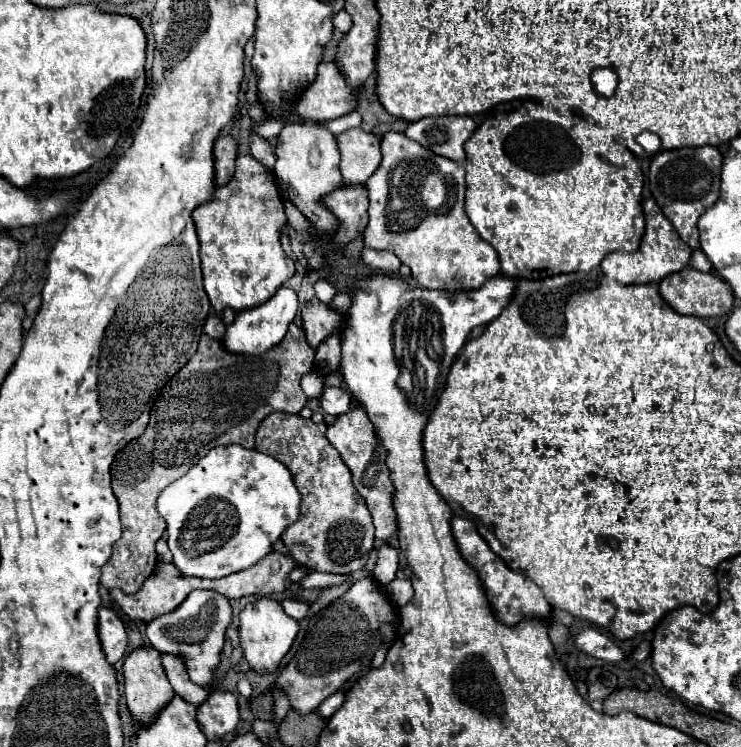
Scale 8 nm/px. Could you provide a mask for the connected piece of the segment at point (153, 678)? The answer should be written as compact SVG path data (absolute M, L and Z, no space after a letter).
M143 647L143 649L133 651L123 663L123 677L125 677L127 707L131 711L135 725L149 727L159 717L159 711L163 711L175 697L175 691L173 691L173 687L165 675L165 669L161 665L159 651L155 651L153 647Z

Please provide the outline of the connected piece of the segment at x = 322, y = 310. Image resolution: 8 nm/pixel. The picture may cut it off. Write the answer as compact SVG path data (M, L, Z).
M317 297L307 301L307 305L301 311L301 317L303 317L303 331L307 335L307 343L313 349L317 349L319 343L323 343L333 333L343 333L343 329L347 327L345 315L321 303Z

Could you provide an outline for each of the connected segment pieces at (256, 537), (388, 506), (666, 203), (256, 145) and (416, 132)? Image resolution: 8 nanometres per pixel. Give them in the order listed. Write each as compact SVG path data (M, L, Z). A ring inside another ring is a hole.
M227 445L211 449L197 465L193 465L179 481L173 481L157 499L157 511L167 521L167 543L173 553L173 563L183 575L219 579L243 571L263 559L281 533L299 517L301 495L291 473L279 461L255 449Z
M353 405L345 415L339 415L333 425L327 429L327 439L329 443L341 453L343 463L351 469L353 473L353 485L361 493L361 497L367 503L367 509L373 515L373 525L375 525L375 537L381 541L387 541L391 535L397 533L399 523L397 523L397 513L393 507L393 483L391 483L391 471L385 463L387 459L387 449L381 447L379 437L375 433L373 423L369 421L365 409L361 405Z
M683 147L673 151L659 151L651 159L649 167L649 189L655 203L661 207L665 217L671 221L679 237L691 247L699 247L697 221L719 197L719 175L721 155L715 147Z
M265 115L263 121L255 123L253 129L249 131L249 147L251 147L251 155L253 155L259 163L263 163L265 167L273 169L273 151L271 151L271 143L269 143L267 139L259 137L257 131L255 131L255 127L257 127L257 125L263 125L265 121L267 121L267 115Z
M425 117L421 121L409 123L405 135L435 155L463 161L463 143L475 131L475 121L471 117Z

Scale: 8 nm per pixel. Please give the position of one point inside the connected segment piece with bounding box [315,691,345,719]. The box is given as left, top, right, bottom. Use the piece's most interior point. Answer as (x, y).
(329, 706)

